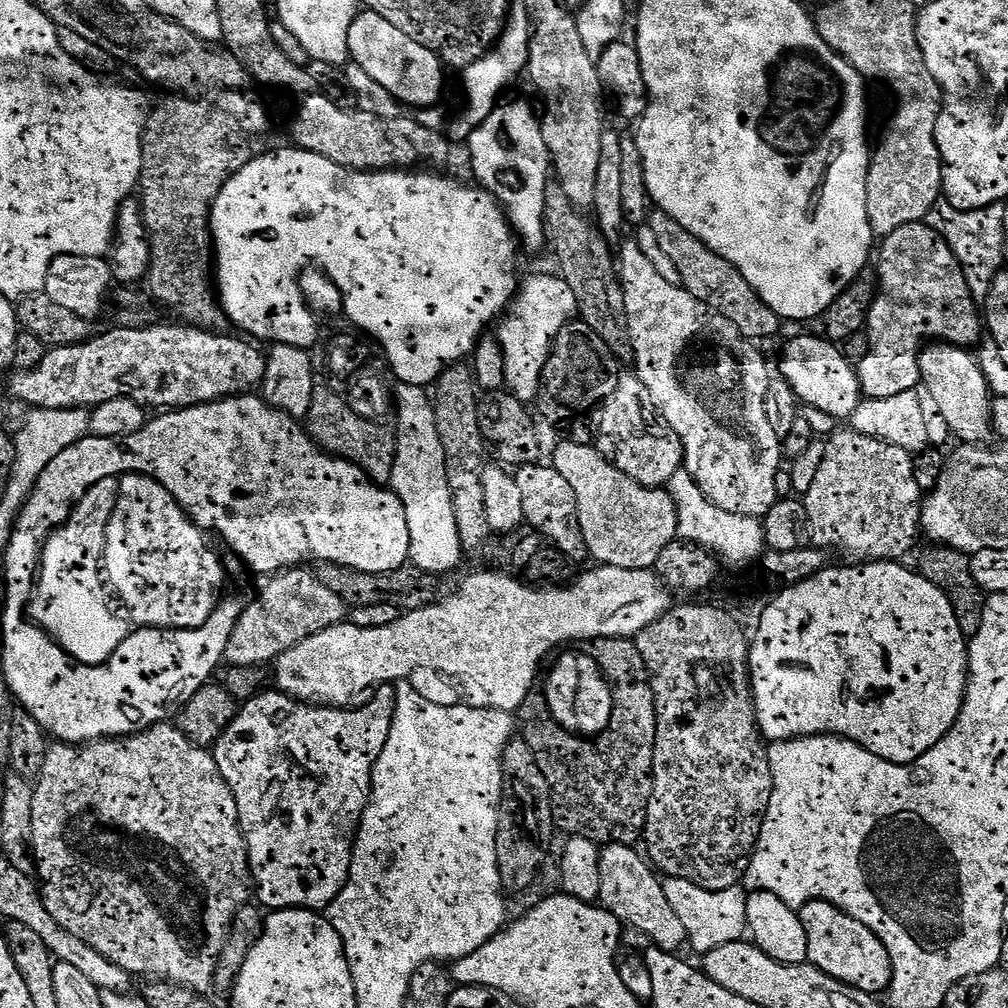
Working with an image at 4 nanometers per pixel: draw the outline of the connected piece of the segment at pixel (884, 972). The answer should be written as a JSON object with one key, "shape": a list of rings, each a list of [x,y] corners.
{"shape":[[[810,900],[799,905],[800,921],[806,930],[808,963],[830,978],[869,994],[884,994],[892,982],[892,963],[886,946],[862,922],[850,918],[828,900]]]}

